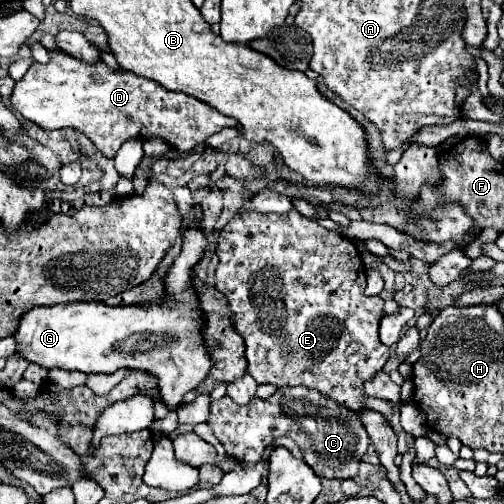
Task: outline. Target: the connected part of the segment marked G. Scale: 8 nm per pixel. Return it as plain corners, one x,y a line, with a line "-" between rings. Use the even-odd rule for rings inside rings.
192,222
184,236
182,236
182,250
172,262
164,278
164,292
166,298
162,302
148,302
136,306
106,306
102,302
74,302
64,306
50,306
50,308
32,308
20,320
20,332
16,332
16,354
24,354
34,364
44,368
62,368
62,370
78,370
84,374
112,374
120,368
144,370
158,378
160,402
170,408
178,410
184,404
184,394
196,390
206,378
208,370
212,368
212,358
206,350
202,326
204,326
204,310
200,306
198,294
192,284
194,266
202,260
204,250
208,246
206,236
202,234
200,222

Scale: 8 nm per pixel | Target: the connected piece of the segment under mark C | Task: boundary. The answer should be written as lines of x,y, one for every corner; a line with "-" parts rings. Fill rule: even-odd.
302,386
278,388
272,398
254,398
248,406
238,406
228,396
224,396
222,400
212,402
208,426
222,442
226,454
246,464
258,464
274,438
292,436
298,442
306,464
318,478
354,478
358,474
358,464
370,444
366,428
356,412
340,406
336,400
326,398
316,390

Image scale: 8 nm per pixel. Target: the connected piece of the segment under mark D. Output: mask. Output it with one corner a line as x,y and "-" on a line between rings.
50,52
50,62
48,64
38,64
34,62
24,78
16,82
12,94
10,94
12,106
16,112
20,112
26,120
38,124
40,128
52,132
52,130
62,130
62,128
76,128
84,132
96,148
106,156
114,158
118,148
130,140
130,138
148,138
148,136
160,136
164,138
170,146
174,146
178,152
188,154
194,146
202,144
206,138
212,134
220,132
222,128
236,128
238,122
230,116
220,114
216,108
208,106
206,102
200,102
188,94
182,92
170,92
164,86
160,86
154,80
142,78
132,72
116,72
108,68
104,62
98,64
86,64
70,54
60,54
60,52

